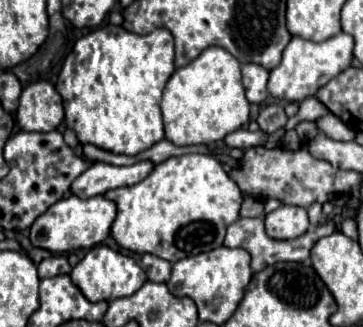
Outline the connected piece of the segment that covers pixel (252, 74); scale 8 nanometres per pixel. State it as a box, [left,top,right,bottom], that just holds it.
[242,64,268,104]

